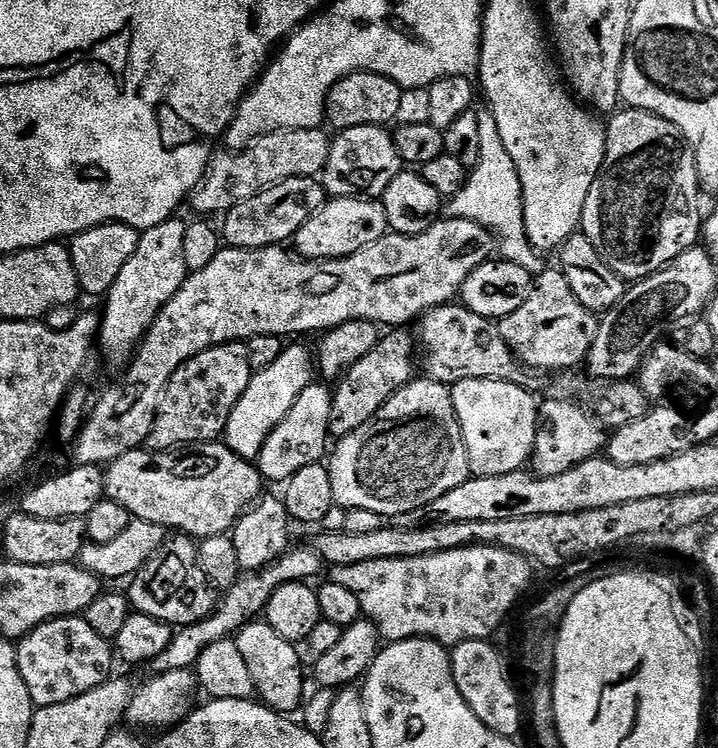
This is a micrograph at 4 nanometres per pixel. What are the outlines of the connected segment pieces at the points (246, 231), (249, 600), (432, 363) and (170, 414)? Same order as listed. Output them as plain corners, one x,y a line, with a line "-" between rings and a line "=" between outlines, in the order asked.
311,176
286,178
286,182
271,184
240,200
229,212
223,213
223,243
229,248
271,248
283,245
295,237
298,229
323,206
325,199
323,183
=
289,547
283,556
278,557
269,568
262,568
259,572
250,572
241,575
234,586
230,586
223,593
222,599
217,603
215,612
206,619
196,624
185,624
173,635
172,640
163,648
155,660
151,661
150,668
153,673
161,673
182,668
191,669
196,659
210,646
210,642
229,639
233,634
240,631
245,624
257,619
267,609
274,590
278,590
284,584
308,582
322,569
322,561
315,547
296,548
=
460,302
441,304
438,308
429,308
423,316
419,317
420,336
418,332
418,348
424,351
424,368
431,379
439,384
449,386
466,378
482,378
483,380
505,380
529,390
536,390
541,377
533,369
521,364
515,359
512,351
506,346
500,334
499,327
493,321
482,318
482,314
474,314
474,310
464,307
=
244,342
219,344
190,358
164,388
146,441
147,447
153,452
165,452
190,444
219,441
234,406
238,406
238,398
242,398
242,394
246,394
246,386
250,386
252,374

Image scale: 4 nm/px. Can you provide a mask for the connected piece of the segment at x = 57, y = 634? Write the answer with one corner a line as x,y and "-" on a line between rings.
83,615
47,620
33,632
19,637
16,644
18,670
36,708
58,706
62,702
70,702
70,698
78,698
78,694
86,694
102,686
102,682
113,675
112,660
113,645
93,630

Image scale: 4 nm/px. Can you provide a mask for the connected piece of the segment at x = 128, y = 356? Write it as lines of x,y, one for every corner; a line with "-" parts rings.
180,218
167,220
140,233
138,250
134,250
130,262
122,266
118,282
114,282
114,286
108,291
103,301
105,304
98,344
99,347
104,347
105,354
114,363
124,366
131,361
140,341
160,313
160,308
166,306
166,302
170,302
174,294
178,294
184,279
189,276
186,258
182,258
182,238
186,238
186,224

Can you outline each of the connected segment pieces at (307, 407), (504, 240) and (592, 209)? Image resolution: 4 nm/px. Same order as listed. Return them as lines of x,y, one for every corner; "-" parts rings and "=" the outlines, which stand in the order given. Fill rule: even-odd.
313,382
298,394
298,402
290,406
286,418
274,426
270,438
266,438
266,446
262,446
258,467
265,481
280,480
287,482
291,476
298,474
302,466
321,463
325,458
324,451
328,448
330,433
330,410
332,409
333,389
324,382
-
328,387
328,388
327,388
=
491,111
476,112
478,118
478,146
480,160
468,174
468,181
458,195
451,197
451,215
457,220
478,222
492,233
495,243
500,244
499,255
505,260
522,266
532,277
541,276
546,264
542,262
541,253
528,241
524,225
524,203
522,202
522,182
516,173
514,158
506,154
506,146
502,146
502,134
498,134
498,126
494,122
=
628,108
623,111
617,111
611,117
613,120
607,121
604,161
594,178
594,182
590,186
590,194
586,194
586,202
584,203
582,218
580,219
580,228
584,236
590,238
590,242
594,242
594,250
598,250
602,262
606,262
606,266
610,266
610,270
614,270
614,274
618,274
626,282
635,282
646,279
650,274
654,274
667,264
672,264
674,258
678,258
683,252
687,252
689,248
697,247
701,243
702,216
696,213
696,199
702,196
702,189
700,179
696,173
696,158
686,147
685,141
680,133
676,131
676,127
670,122
663,120
662,117
655,116
653,112
642,112
638,108

